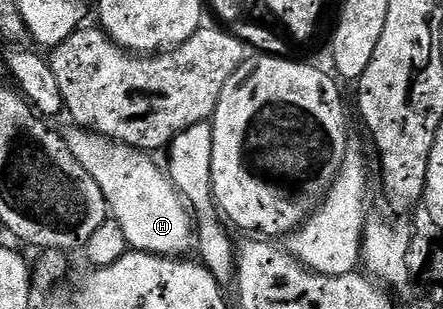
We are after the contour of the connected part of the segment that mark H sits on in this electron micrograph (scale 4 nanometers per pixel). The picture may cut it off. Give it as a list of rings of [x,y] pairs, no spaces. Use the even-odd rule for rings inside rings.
[[[74,123],[66,124],[58,128],[58,133],[77,163],[95,179],[100,187],[106,199],[108,212],[112,220],[115,220],[124,232],[128,248],[140,253],[157,254],[161,257],[184,256],[186,254],[184,252],[193,245],[193,219],[182,197],[160,164],[158,167],[150,158],[152,156],[144,150],[135,149],[131,145],[121,144],[99,134],[90,134],[86,129]]]

